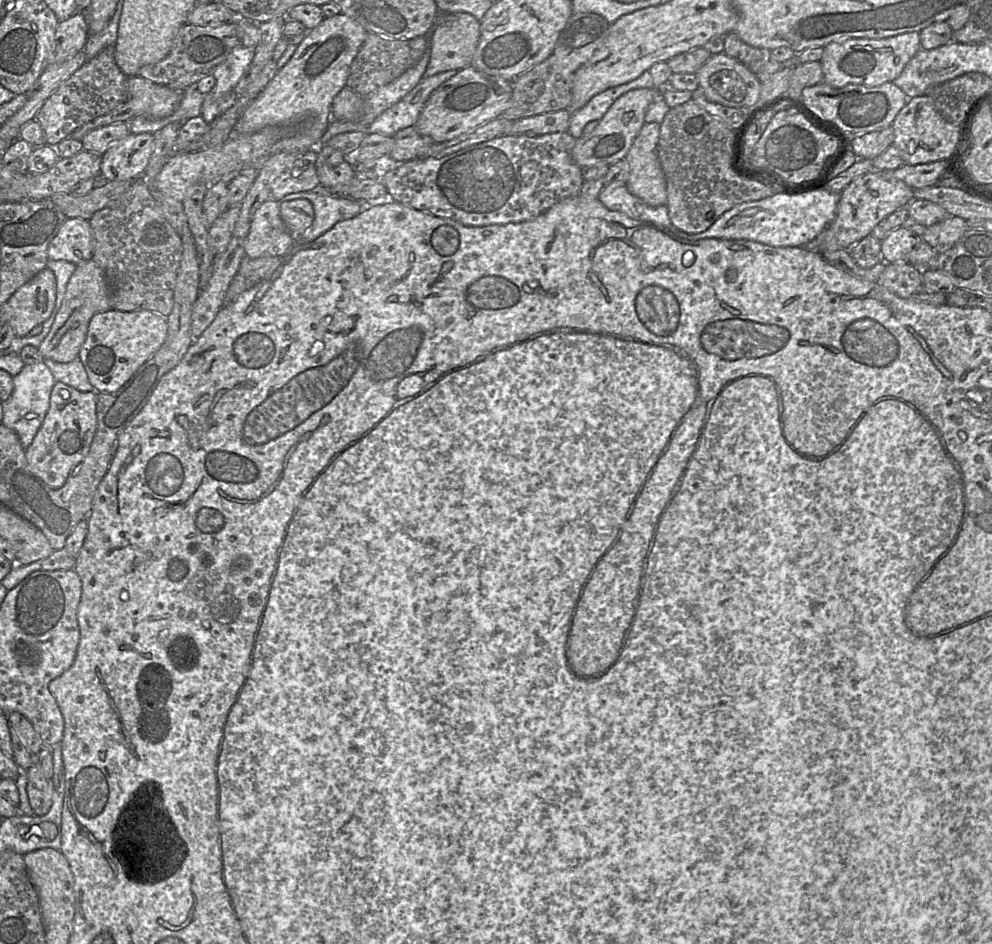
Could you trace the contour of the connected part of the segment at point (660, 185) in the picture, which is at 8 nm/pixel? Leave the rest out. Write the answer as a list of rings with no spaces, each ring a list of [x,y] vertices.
[[[645,122],[624,157],[629,165],[628,190],[653,207],[667,201],[666,179],[657,153],[659,133],[659,123]]]

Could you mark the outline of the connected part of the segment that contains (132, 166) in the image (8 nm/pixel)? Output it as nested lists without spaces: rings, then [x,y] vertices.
[[[130,133],[109,146],[102,155],[101,175],[108,181],[134,180],[145,173],[154,148],[155,135],[152,133]]]

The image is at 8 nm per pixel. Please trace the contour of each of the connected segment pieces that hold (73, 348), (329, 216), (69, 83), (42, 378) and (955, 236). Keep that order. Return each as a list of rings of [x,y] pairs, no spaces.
[[[93,259],[77,265],[68,282],[66,294],[55,322],[38,347],[43,359],[67,363],[79,357],[92,317],[96,313],[105,312],[109,309],[112,309],[110,304],[110,285],[103,270]]]
[[[320,184],[314,190],[287,194],[278,202],[296,199],[308,200],[314,209],[313,223],[303,232],[299,243],[309,243],[316,240],[336,223],[358,215],[365,205],[352,198],[332,194],[320,187]]]
[[[108,46],[88,60],[65,80],[45,101],[36,115],[46,139],[46,144],[56,146],[76,129],[96,117],[107,114],[128,99],[128,77],[115,61],[115,46]]]
[[[44,361],[33,363],[33,364],[25,364],[23,369],[19,374],[13,376],[14,389],[6,401],[3,401],[3,419],[2,423],[13,429],[19,436],[22,446],[27,449],[29,445],[34,440],[41,424],[44,421],[44,418],[50,407],[50,396],[53,389],[53,386],[56,383],[56,379],[54,378],[50,368],[46,365]]]
[[[948,216],[944,220],[926,227],[922,240],[927,242],[938,253],[952,248],[968,230],[968,222],[958,216]]]

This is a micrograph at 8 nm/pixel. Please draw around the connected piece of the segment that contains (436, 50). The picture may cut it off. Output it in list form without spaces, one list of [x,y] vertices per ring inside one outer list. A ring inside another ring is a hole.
[[[465,12],[443,13],[429,34],[430,61],[423,77],[471,66],[481,35],[480,21]]]

